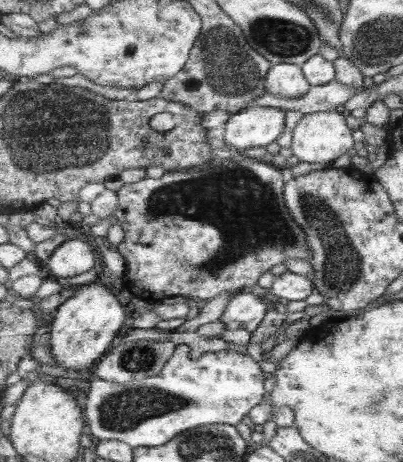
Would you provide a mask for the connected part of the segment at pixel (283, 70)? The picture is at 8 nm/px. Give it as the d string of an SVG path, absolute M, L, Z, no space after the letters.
M280 63L272 65L266 77L266 88L272 94L298 99L304 96L312 85L303 72L302 65Z

